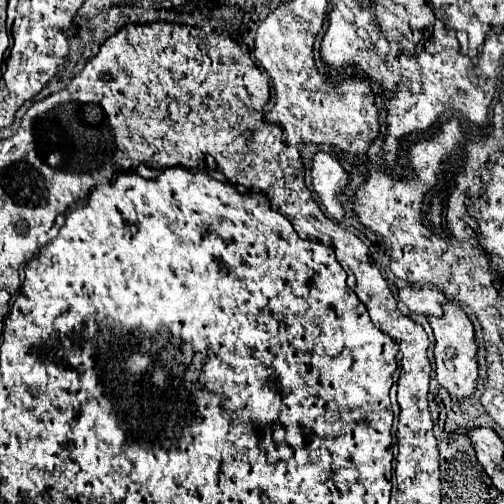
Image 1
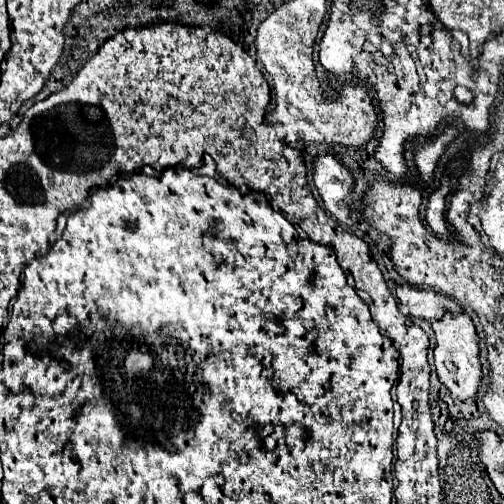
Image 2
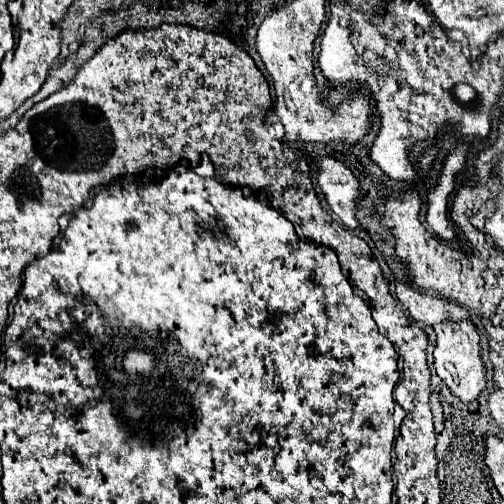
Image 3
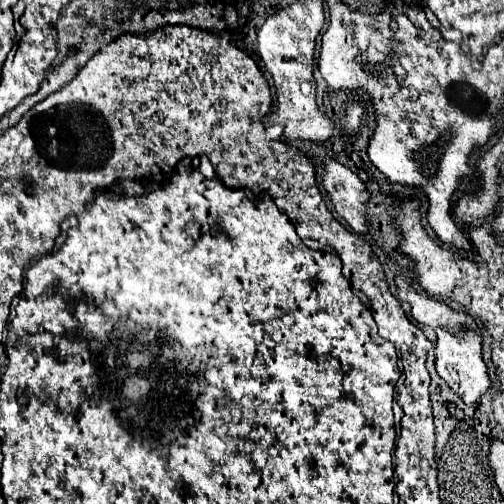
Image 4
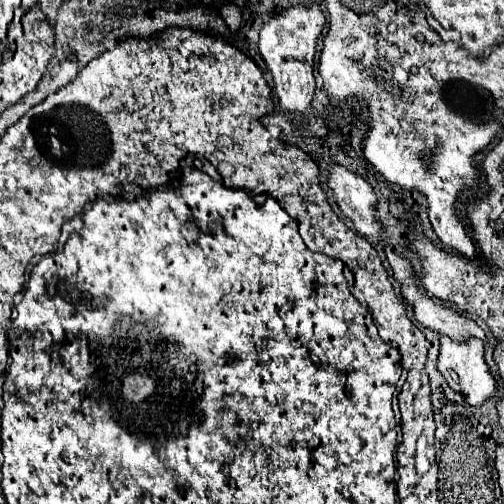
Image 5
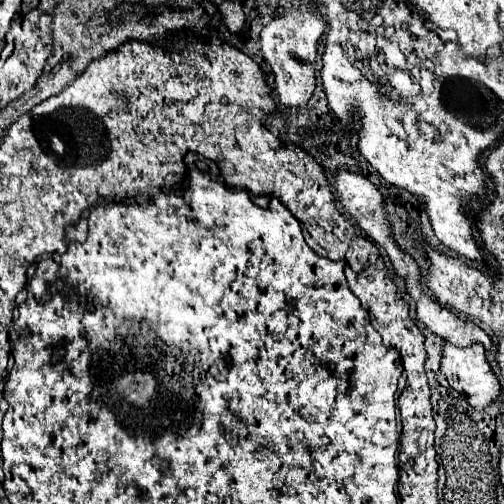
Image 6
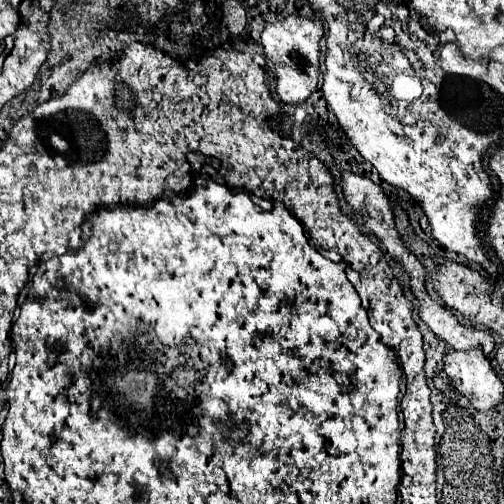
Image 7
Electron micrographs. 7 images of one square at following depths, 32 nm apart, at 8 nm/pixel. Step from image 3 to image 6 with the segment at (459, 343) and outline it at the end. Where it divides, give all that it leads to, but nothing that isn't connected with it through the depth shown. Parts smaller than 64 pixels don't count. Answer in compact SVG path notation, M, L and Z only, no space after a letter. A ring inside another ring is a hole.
M444 340L440 372L446 376L450 388L464 394L468 404L474 408L486 408L486 404L490 404L500 394L500 382L496 380L490 364L486 362L482 344L470 344L466 348L460 348L460 346L448 344L448 340Z

